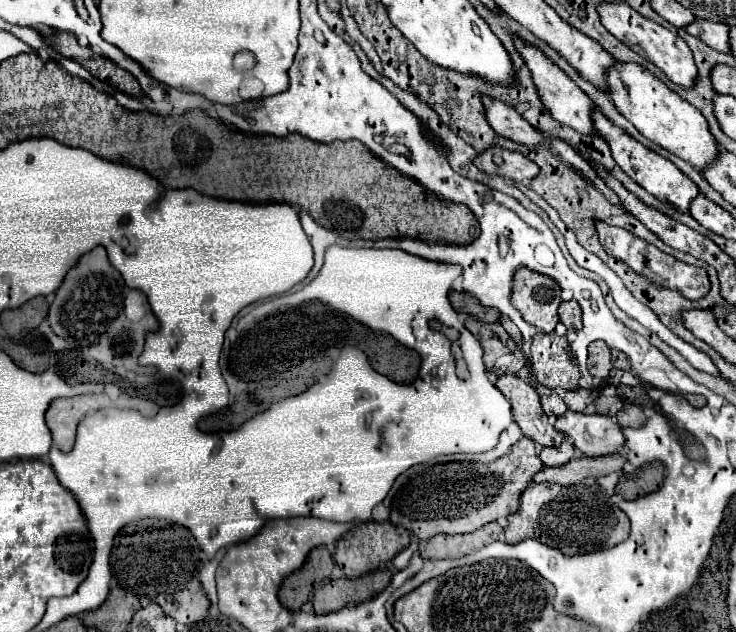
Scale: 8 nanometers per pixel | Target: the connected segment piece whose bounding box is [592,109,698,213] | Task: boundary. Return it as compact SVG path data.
M598 109L592 113L592 121L596 123L596 125L594 125L596 135L600 135L600 137L604 137L604 139L608 141L608 145L610 145L610 149L612 149L612 157L614 157L616 163L624 169L624 173L628 173L638 185L642 185L648 193L652 193L652 195L654 195L656 199L660 199L662 203L666 201L666 203L670 203L672 207L676 207L678 211L688 213L688 207L690 207L692 199L698 195L698 187L696 187L694 181L690 181L684 173L680 173L678 167L676 167L672 161L660 157L658 153L650 151L648 147L644 147L642 143L638 143L636 139L632 139L630 135L626 135L622 129L614 127Z

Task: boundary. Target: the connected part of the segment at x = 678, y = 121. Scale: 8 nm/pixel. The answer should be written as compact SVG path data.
M616 63L616 67L608 73L608 85L610 85L610 99L618 107L618 111L652 143L664 147L672 155L688 161L696 171L704 171L708 163L718 155L720 145L710 135L710 127L692 107L688 101L684 101L680 95L670 91L662 81L658 81L650 71L636 63Z

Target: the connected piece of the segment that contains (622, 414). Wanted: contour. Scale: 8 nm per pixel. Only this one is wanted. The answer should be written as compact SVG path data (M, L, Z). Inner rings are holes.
M624 405L616 417L622 427L642 427L646 421L642 407L638 407L638 405Z

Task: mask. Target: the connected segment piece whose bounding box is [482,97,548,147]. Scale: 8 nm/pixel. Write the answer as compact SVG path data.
M484 97L482 101L488 113L488 123L498 135L528 147L542 147L542 143L546 143L548 137L536 127L532 127L526 119L522 119L522 115L518 115L506 103L490 99L490 97Z

